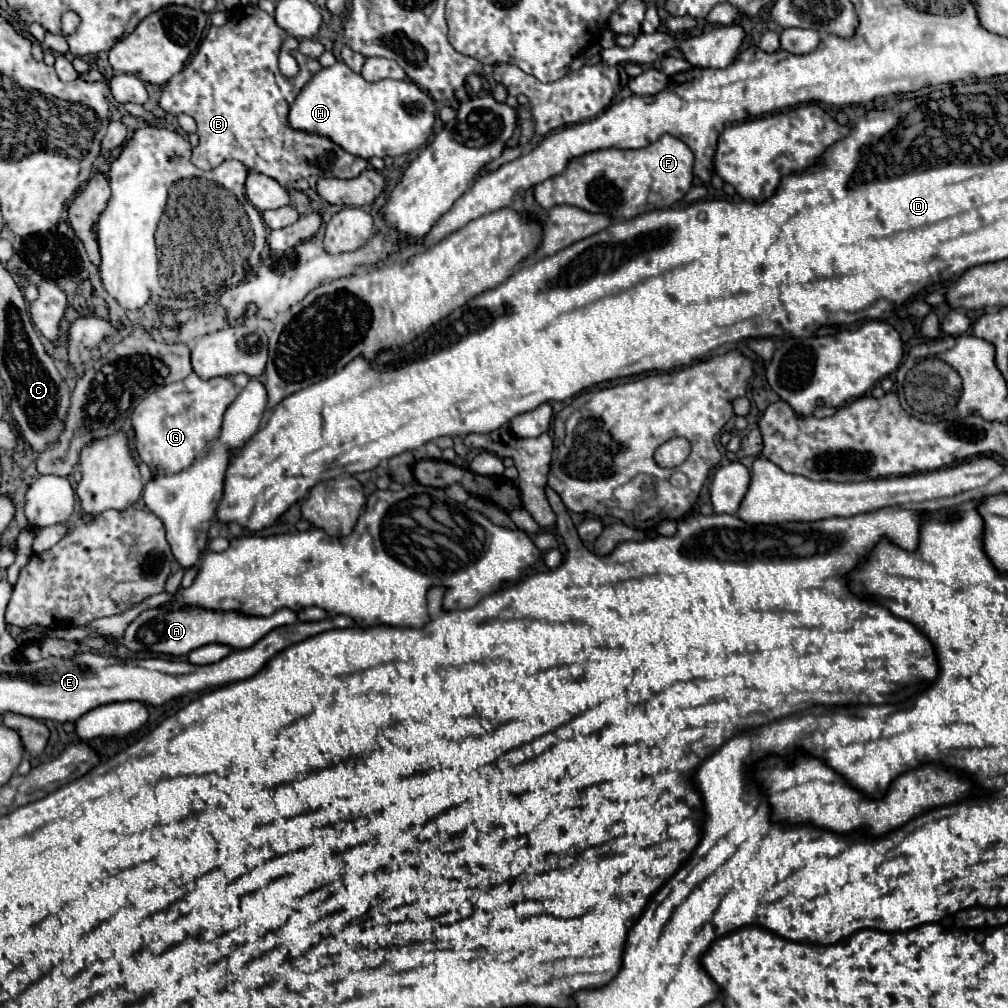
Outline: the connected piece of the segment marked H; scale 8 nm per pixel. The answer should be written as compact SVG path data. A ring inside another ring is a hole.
M336 62L330 68L322 68L312 76L308 84L300 90L294 104L288 112L288 124L292 130L302 130L308 134L318 134L330 138L334 144L344 148L346 152L360 156L364 160L372 156L400 156L420 148L434 126L434 102L432 98L422 92L410 80L380 80L380 82L366 82L360 74L352 72L344 62Z

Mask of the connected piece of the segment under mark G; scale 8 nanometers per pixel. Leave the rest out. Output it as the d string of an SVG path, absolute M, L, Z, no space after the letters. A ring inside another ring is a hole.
M196 374L158 388L152 392L152 396L146 396L132 414L136 448L142 462L146 462L156 476L186 470L220 436L222 416L236 396L238 388L232 384L232 380L212 378L206 382Z

